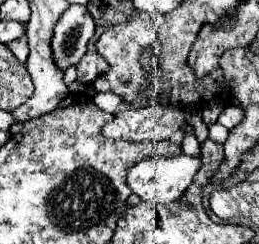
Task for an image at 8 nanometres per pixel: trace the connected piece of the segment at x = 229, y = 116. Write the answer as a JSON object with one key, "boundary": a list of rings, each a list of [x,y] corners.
{"boundary":[[[232,105],[224,107],[224,111],[222,111],[220,117],[218,117],[218,123],[224,125],[226,129],[236,127],[240,121],[242,121],[242,109],[240,109],[240,107],[232,107]]]}

